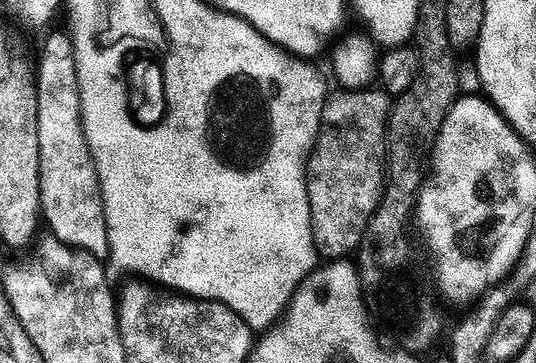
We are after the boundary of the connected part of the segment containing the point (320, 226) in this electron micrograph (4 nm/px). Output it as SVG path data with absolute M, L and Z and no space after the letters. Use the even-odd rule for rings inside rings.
M338 89L331 94L326 101L326 107L322 111L322 128L318 131L318 137L314 140L314 149L310 152L310 160L306 162L306 192L310 202L310 224L314 229L314 245L323 260L340 259L349 256L349 251L354 251L362 243L366 235L366 226L370 218L378 211L378 202L383 202L384 192L388 182L388 124L390 122L390 110L392 99L385 90L377 89L345 90Z

